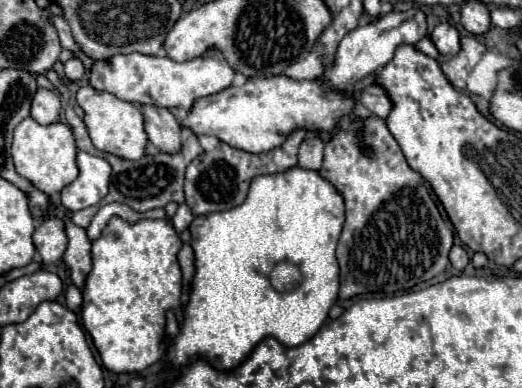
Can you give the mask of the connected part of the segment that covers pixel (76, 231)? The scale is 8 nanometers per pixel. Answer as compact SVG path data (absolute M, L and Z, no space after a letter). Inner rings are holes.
M63 219L65 221L65 231L69 237L69 245L63 257L63 263L69 267L71 271L71 281L73 285L83 291L85 279L91 271L91 241L87 239L85 229L77 227L71 219Z

